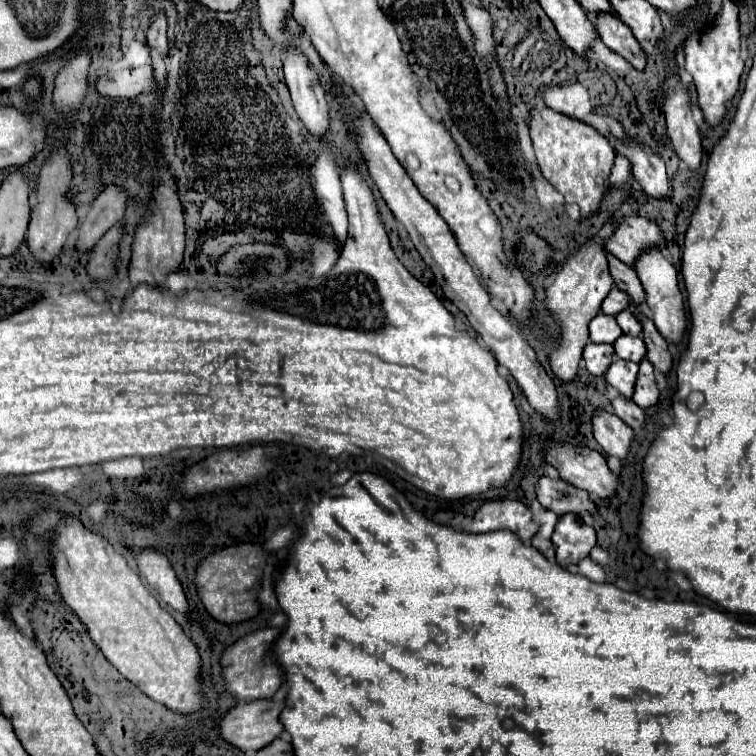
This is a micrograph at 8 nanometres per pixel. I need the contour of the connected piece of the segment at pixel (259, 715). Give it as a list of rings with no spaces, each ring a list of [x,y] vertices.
[[[273,699],[249,703],[241,701],[223,717],[221,735],[225,741],[243,751],[259,751],[283,733],[283,725],[279,721],[283,705],[283,701],[277,703]]]

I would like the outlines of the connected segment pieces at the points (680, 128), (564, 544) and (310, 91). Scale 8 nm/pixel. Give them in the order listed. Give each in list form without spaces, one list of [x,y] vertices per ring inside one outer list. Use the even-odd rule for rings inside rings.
[[[677,73],[665,81],[665,103],[663,111],[667,117],[667,133],[671,137],[673,151],[691,169],[697,171],[701,165],[701,135],[689,109],[689,93]]]
[[[569,513],[559,519],[551,541],[557,551],[557,563],[563,567],[575,565],[583,561],[595,547],[595,529],[579,523],[577,517]]]
[[[295,49],[283,53],[283,67],[285,83],[291,91],[291,101],[299,119],[313,137],[323,139],[329,133],[329,101],[323,83],[317,79],[317,73],[309,67],[305,57]]]

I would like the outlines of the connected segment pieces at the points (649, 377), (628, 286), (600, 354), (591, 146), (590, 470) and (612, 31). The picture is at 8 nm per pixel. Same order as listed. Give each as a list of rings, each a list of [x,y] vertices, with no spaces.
[[[643,359],[641,365],[639,365],[639,377],[637,377],[637,383],[635,383],[633,401],[637,401],[637,405],[643,407],[643,409],[653,407],[659,401],[659,389],[657,389],[657,383],[655,383],[653,365],[647,359]]]
[[[609,255],[607,259],[609,259],[609,269],[611,269],[611,277],[613,277],[615,285],[617,285],[621,291],[625,291],[625,293],[633,299],[633,303],[641,305],[641,303],[645,301],[645,289],[643,289],[643,285],[639,283],[639,277],[637,277],[635,269],[629,267],[629,265],[625,265],[623,261],[619,261],[619,259],[613,257],[613,255]]]
[[[589,343],[583,351],[585,363],[587,363],[587,371],[591,375],[603,375],[609,365],[615,361],[615,349],[613,345],[597,345],[597,343]]]
[[[547,107],[533,113],[531,141],[543,177],[563,195],[565,203],[579,205],[583,219],[595,215],[611,185],[609,173],[615,161],[615,149],[611,143],[595,127]]]
[[[569,443],[551,445],[547,447],[547,463],[559,471],[561,479],[601,499],[613,497],[621,481],[619,475],[609,469],[605,457],[587,447],[575,447]]]
[[[601,13],[601,15],[597,15],[595,23],[597,23],[597,33],[599,33],[601,41],[611,51],[625,57],[637,71],[645,69],[647,57],[645,57],[639,41],[633,37],[631,29],[623,21],[619,21],[615,15]]]

